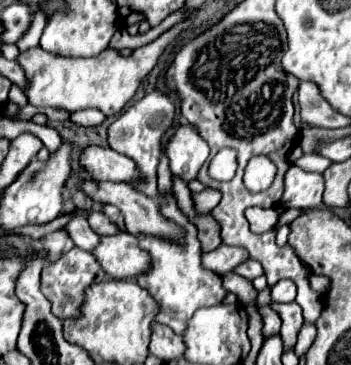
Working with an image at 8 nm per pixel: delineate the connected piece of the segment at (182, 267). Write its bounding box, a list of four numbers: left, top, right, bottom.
[136,196,226,334]

